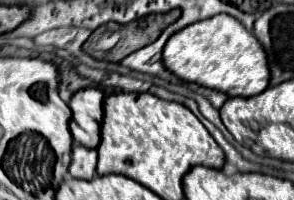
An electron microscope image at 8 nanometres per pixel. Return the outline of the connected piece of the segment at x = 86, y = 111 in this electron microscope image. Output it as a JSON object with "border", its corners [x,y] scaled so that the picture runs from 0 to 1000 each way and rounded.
{"border":[[[276,445],[248,475],[235,535],[248,555],[241,665],[255,705],[289,735],[330,735],[344,705],[344,605],[350,605],[350,485],[344,445]]]}

